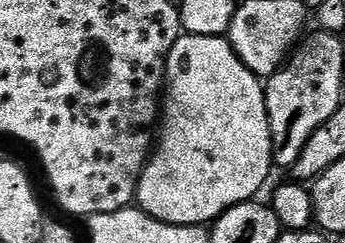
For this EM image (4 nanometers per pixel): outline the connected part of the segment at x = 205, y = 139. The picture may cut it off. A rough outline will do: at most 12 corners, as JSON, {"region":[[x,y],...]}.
{"region":[[226,36],[166,60],[136,204],[206,226],[274,158],[261,79]]}

